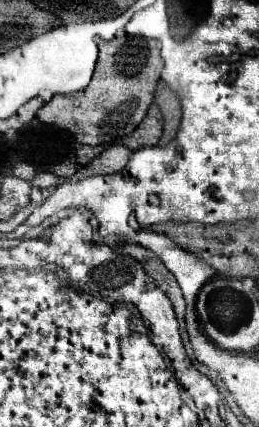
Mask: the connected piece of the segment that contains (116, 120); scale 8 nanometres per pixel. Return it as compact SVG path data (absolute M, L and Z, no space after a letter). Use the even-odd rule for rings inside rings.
M97 37L97 47L99 59L91 85L81 93L55 95L37 111L37 119L41 123L65 129L75 141L93 147L113 145L141 123L153 101L153 93L163 69L163 59L159 55L161 43L155 39L123 37L103 41Z

